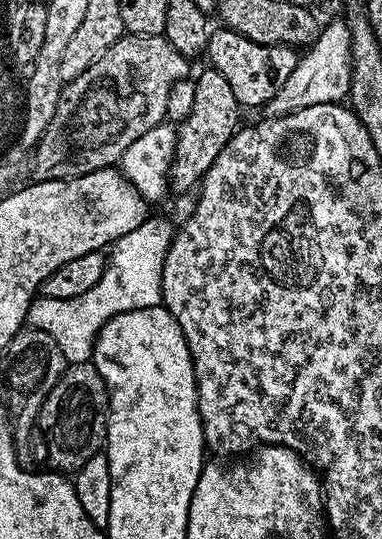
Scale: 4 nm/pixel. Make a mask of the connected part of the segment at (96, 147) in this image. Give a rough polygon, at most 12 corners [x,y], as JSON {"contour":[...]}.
{"contour":[[120,37],[64,84],[35,181],[119,163],[192,62]]}

